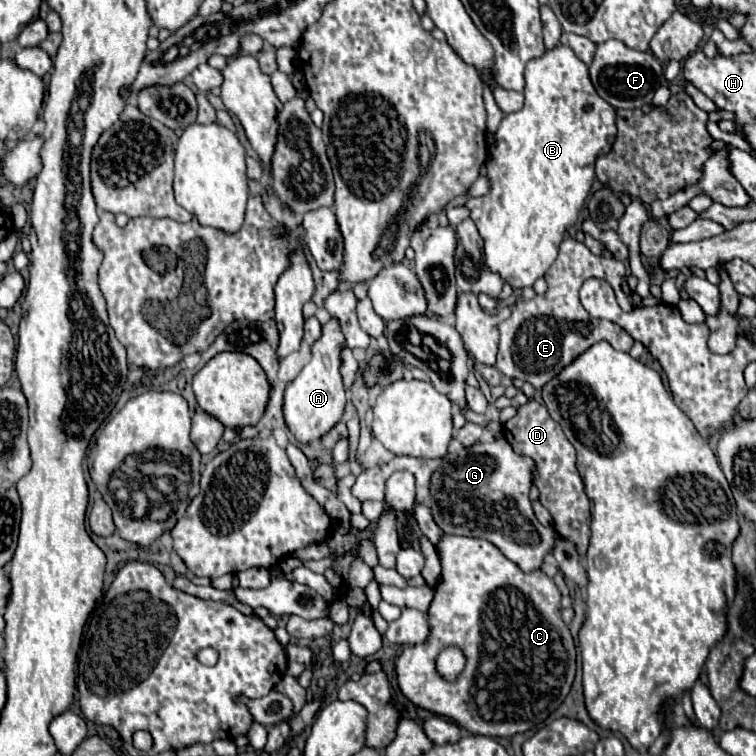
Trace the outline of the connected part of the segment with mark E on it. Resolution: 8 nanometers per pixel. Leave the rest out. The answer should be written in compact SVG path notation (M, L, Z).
M568 238L568 240L564 240L564 242L560 244L560 254L558 254L558 258L556 258L556 262L554 262L554 264L550 266L550 270L548 270L548 272L546 272L546 276L544 276L544 278L546 278L546 282L548 282L548 290L546 290L546 294L544 294L544 296L536 296L536 298L532 298L532 300L528 300L528 302L522 302L522 300L518 300L518 304L516 304L516 310L512 312L512 316L510 316L510 318L508 318L508 320L504 322L504 326L499 325L499 332L500 332L500 328L502 328L502 336L500 336L500 341L498 344L498 358L496 358L496 364L494 364L494 366L496 366L496 368L498 368L498 370L500 370L502 374L504 374L504 376L508 376L508 378L520 378L520 380L524 380L524 382L530 382L530 384L532 384L532 386L534 386L536 390L540 390L540 388L542 388L542 386L544 386L546 382L550 382L550 380L552 380L552 378L554 378L556 374L560 374L560 370L562 370L564 366L568 366L568 364L570 364L570 362L572 362L572 360L574 360L576 356L580 356L582 352L586 352L586 350L588 350L588 348L590 348L592 344L596 344L596 342L600 342L600 340L606 340L606 342L610 342L610 344L612 344L612 346L614 346L616 350L624 350L624 352L628 352L628 350L630 350L630 348L634 346L634 342L635 342L631 338L631 336L629 336L626 332L624 332L624 330L620 330L620 328L618 328L616 324L612 324L612 322L608 322L608 328L602 328L602 322L600 322L600 320L594 320L594 318L590 318L590 314L588 314L588 312L584 310L584 306L582 306L582 304L580 304L580 300L578 300L578 290L580 290L580 286L584 284L584 280L588 280L588 278L604 278L604 280L608 280L608 282L610 282L610 286L614 286L614 292L616 292L616 298L618 298L618 302L620 302L620 306L622 306L622 310L632 310L632 304L630 304L630 300L628 300L628 296L626 296L626 294L624 294L624 290L622 290L622 280L624 280L624 276L626 276L626 266L624 266L624 262L620 262L620 260L616 260L616 258L612 258L612 256L594 256L594 254L592 254L592 252L590 252L590 250L588 250L588 248L586 248L586 246L582 244L582 242L578 242L578 240L572 240L572 238Z

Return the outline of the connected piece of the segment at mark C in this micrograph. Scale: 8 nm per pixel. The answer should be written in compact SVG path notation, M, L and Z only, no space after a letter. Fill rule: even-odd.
M442 536L440 544L438 544L438 556L440 556L440 562L442 562L442 578L436 586L436 594L434 594L434 600L428 608L428 622L430 622L430 634L426 638L426 642L418 644L418 646L406 646L402 650L402 654L398 656L396 660L396 678L398 678L398 686L402 690L402 694L416 706L436 714L436 716L442 716L442 718L448 718L452 720L454 724L458 724L460 728L468 730L470 734L484 734L484 736L494 736L494 738L510 738L514 734L520 734L520 732L526 732L530 730L532 726L540 726L542 722L548 720L548 716L564 702L566 694L570 692L570 686L572 686L572 680L574 680L574 672L576 672L576 650L574 650L574 640L570 636L570 630L568 626L562 622L560 618L560 590L556 588L554 580L548 578L542 570L534 570L534 572L522 572L512 560L508 560L496 546L492 546L492 542L488 540L480 540L480 538L466 538L466 536ZM448 646L458 646L464 656L468 658L464 670L460 672L460 676L454 680L454 682L448 682L444 680L438 670L436 670L436 656L448 648Z

